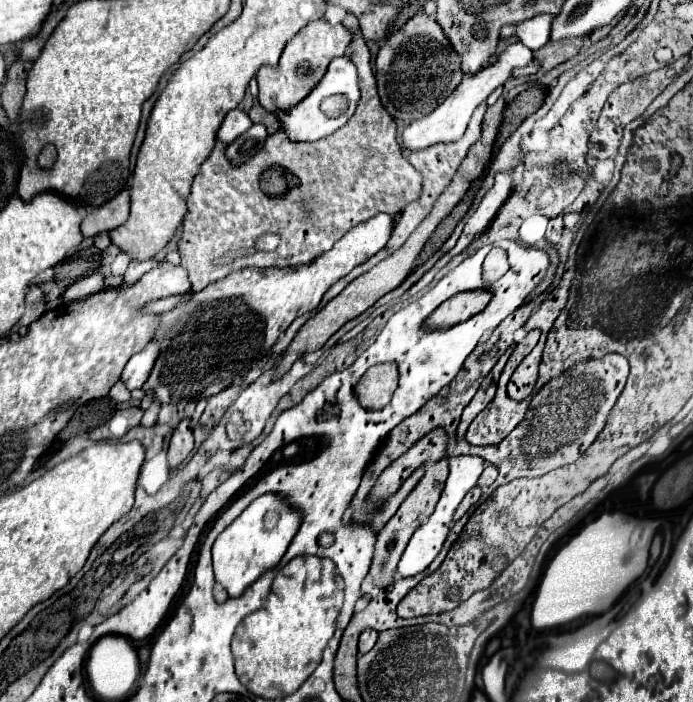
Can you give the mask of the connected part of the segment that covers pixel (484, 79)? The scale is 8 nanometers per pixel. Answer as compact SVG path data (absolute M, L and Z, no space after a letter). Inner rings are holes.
M520 41L508 45L494 63L486 65L480 69L480 73L474 73L474 75L466 75L464 81L456 87L456 93L452 93L442 105L438 105L430 115L426 115L424 119L418 119L414 123L410 123L404 131L402 131L402 143L410 149L410 151L420 151L420 149L426 149L430 145L436 145L436 143L452 143L452 141L458 141L464 131L466 131L466 125L470 121L470 115L472 111L486 101L486 97L500 85L504 85L506 79L510 79L512 71L518 69L518 67L526 67L528 63L532 61L532 51L522 45Z

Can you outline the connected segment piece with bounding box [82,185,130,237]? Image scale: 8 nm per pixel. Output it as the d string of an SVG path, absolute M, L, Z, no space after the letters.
M130 185L122 189L114 199L96 207L84 221L82 221L82 235L96 237L98 233L108 233L120 227L128 219L130 211Z

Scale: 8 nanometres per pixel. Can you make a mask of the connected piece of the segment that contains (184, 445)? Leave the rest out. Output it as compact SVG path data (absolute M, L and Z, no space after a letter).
M182 419L178 423L178 427L172 433L170 445L168 445L168 465L170 469L176 469L194 449L194 437L192 437L192 429L190 429L190 419Z

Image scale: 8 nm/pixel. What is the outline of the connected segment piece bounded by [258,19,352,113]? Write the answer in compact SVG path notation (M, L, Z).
M320 19L312 25L306 25L284 49L280 61L276 67L262 65L258 71L258 101L264 109L276 111L276 109L290 109L290 105L300 103L312 91L316 81L326 73L328 63L334 57L346 55L346 49L352 41L352 33L344 25L330 25L328 21Z

